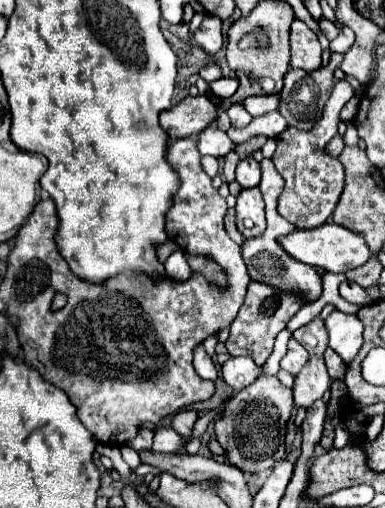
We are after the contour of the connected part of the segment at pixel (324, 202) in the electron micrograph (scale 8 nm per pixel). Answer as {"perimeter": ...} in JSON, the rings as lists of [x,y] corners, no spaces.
{"perimeter":[[[345,79],[337,81],[331,97],[325,103],[323,117],[317,121],[313,129],[299,131],[297,127],[287,127],[277,137],[277,151],[273,155],[273,163],[285,179],[285,189],[277,199],[277,211],[285,221],[295,225],[297,229],[315,229],[325,225],[339,203],[339,197],[345,187],[345,169],[339,159],[327,155],[325,147],[337,135],[337,127],[341,121],[339,113],[351,97],[351,85]]]}

